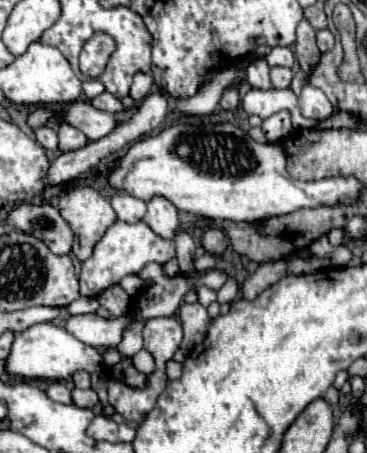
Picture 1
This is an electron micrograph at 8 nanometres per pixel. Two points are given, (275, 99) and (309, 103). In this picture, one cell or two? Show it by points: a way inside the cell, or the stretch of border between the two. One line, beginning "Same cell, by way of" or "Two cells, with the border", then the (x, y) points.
Two cells, with the border (298, 96), (298, 104), (302, 116), (304, 116), (304, 118), (307, 119), (312, 119), (313, 121), (317, 121)

